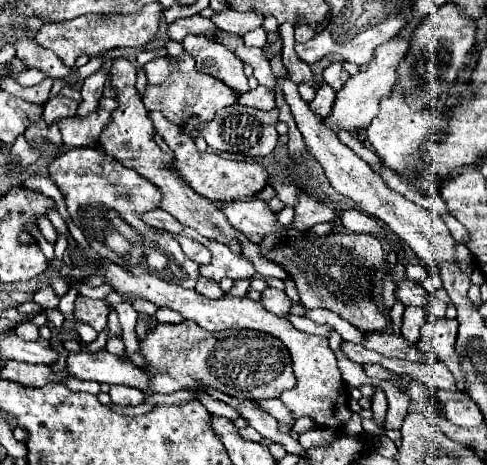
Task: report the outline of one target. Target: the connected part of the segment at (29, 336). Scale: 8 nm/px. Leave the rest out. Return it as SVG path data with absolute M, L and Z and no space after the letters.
M21 322L21 324L17 324L13 332L15 332L19 338L23 338L23 340L35 340L35 338L39 338L37 326L31 324L31 322Z

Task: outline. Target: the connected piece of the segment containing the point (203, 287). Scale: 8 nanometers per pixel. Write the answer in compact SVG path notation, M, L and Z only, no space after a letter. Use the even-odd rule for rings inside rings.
M199 276L199 282L197 282L195 290L199 294L203 294L205 298L223 298L223 290L219 288L219 284L211 282L209 278L203 278L203 276Z

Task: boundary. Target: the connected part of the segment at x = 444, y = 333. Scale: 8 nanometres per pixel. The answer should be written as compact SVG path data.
M455 318L425 320L425 324L421 326L421 338L417 348L425 352L431 360L443 362L457 378L461 392L467 392L467 380L463 376L463 370L459 366L459 356L455 352L455 338L457 338Z

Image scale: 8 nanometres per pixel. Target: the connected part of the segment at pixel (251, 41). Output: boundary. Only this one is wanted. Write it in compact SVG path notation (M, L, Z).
M259 26L257 30L247 32L247 38L243 40L243 44L245 44L247 48L263 48L263 46L267 44L267 34L265 34L265 30Z

